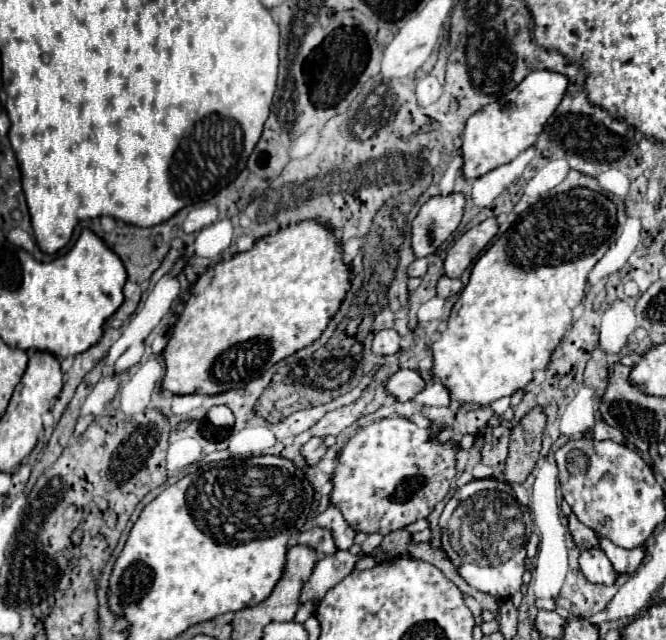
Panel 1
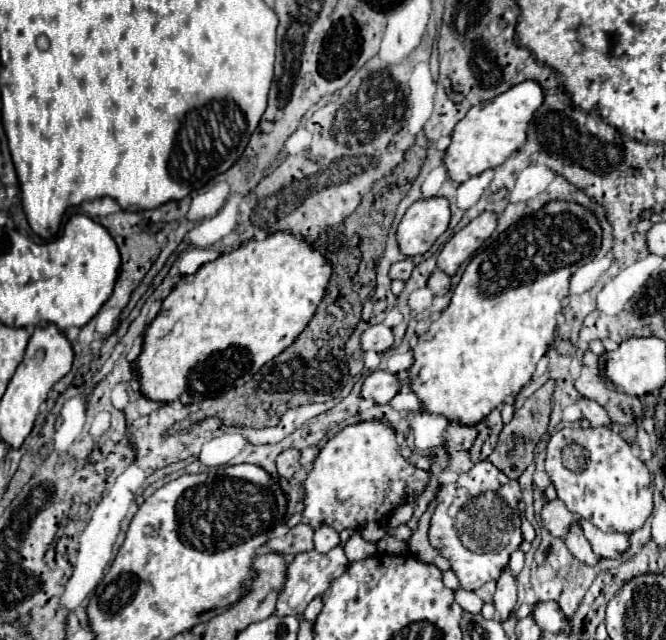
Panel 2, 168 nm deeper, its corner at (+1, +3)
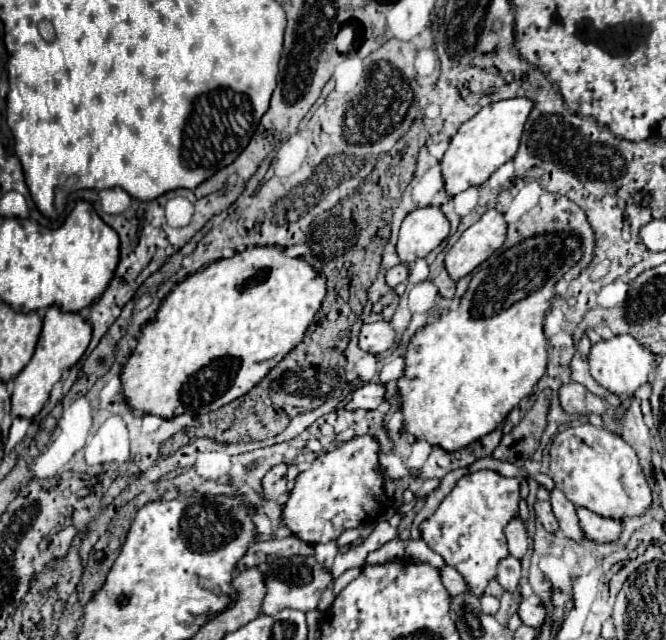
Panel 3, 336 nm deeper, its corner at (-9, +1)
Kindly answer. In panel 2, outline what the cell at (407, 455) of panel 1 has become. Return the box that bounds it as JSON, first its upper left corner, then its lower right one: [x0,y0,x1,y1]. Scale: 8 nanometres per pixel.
[304,421,430,531]

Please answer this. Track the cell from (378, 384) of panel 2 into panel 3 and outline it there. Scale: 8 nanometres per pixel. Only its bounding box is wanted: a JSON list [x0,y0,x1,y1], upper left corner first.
[344,383,384,411]

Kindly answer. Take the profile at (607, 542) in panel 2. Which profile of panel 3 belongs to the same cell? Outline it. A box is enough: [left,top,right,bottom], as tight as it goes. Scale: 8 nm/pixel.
[578,507,620,543]

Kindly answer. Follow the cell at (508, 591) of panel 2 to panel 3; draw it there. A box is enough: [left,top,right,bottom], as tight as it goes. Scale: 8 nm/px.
[496,555,520,591]

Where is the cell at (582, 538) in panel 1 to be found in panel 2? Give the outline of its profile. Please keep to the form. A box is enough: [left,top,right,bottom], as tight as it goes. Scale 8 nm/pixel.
[542,499,580,537]

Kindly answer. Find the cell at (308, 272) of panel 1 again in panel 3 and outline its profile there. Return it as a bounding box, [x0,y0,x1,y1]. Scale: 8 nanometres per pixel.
[120,247,326,419]

